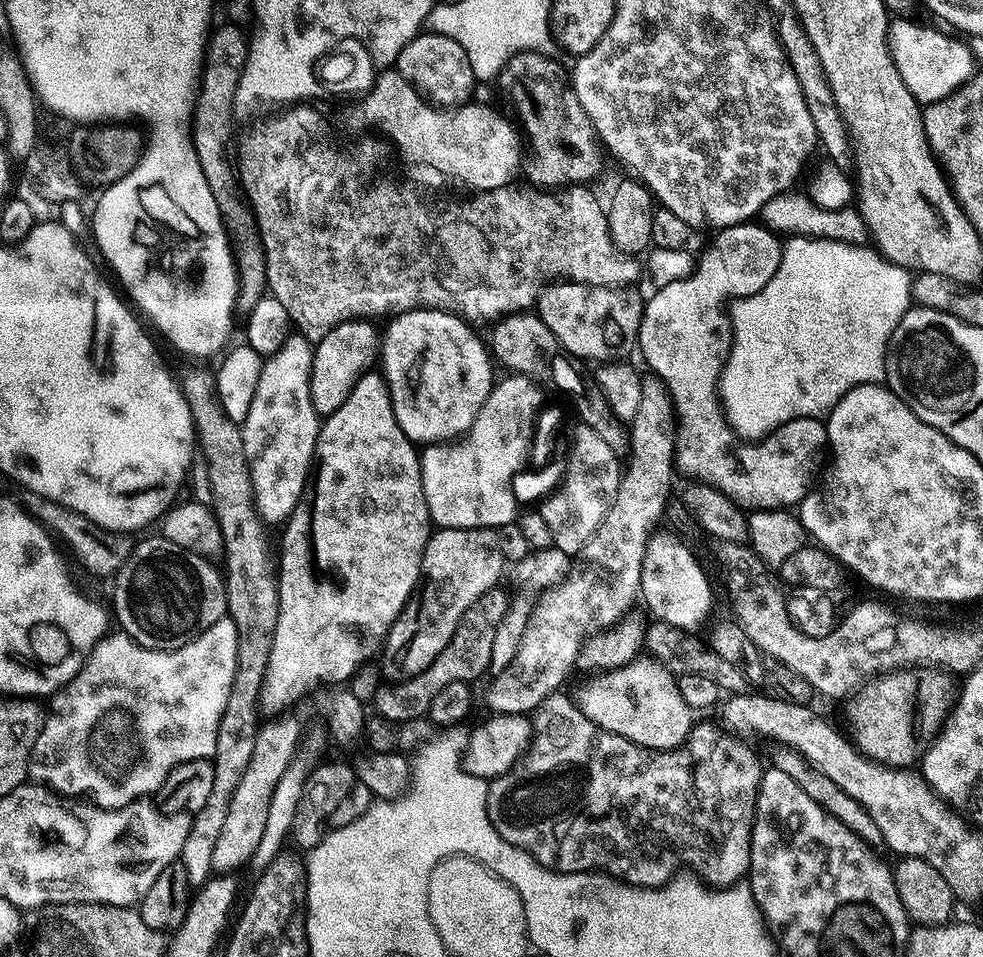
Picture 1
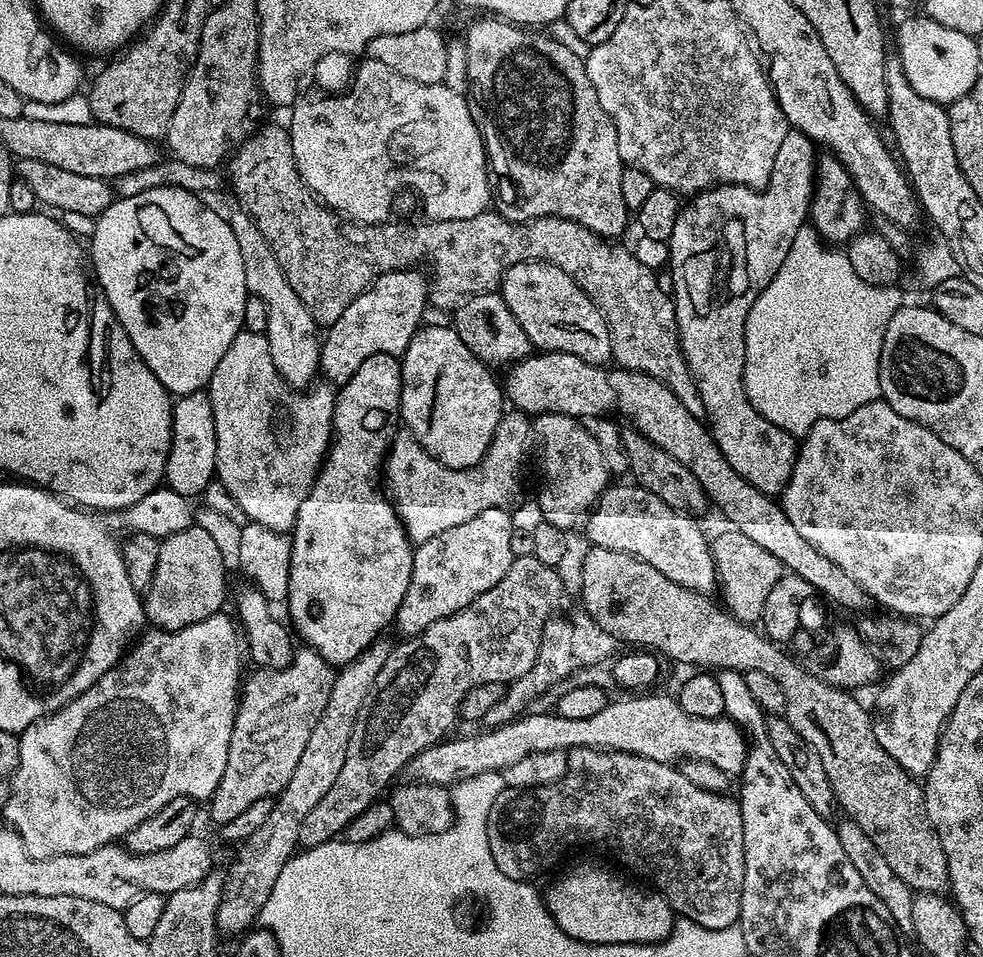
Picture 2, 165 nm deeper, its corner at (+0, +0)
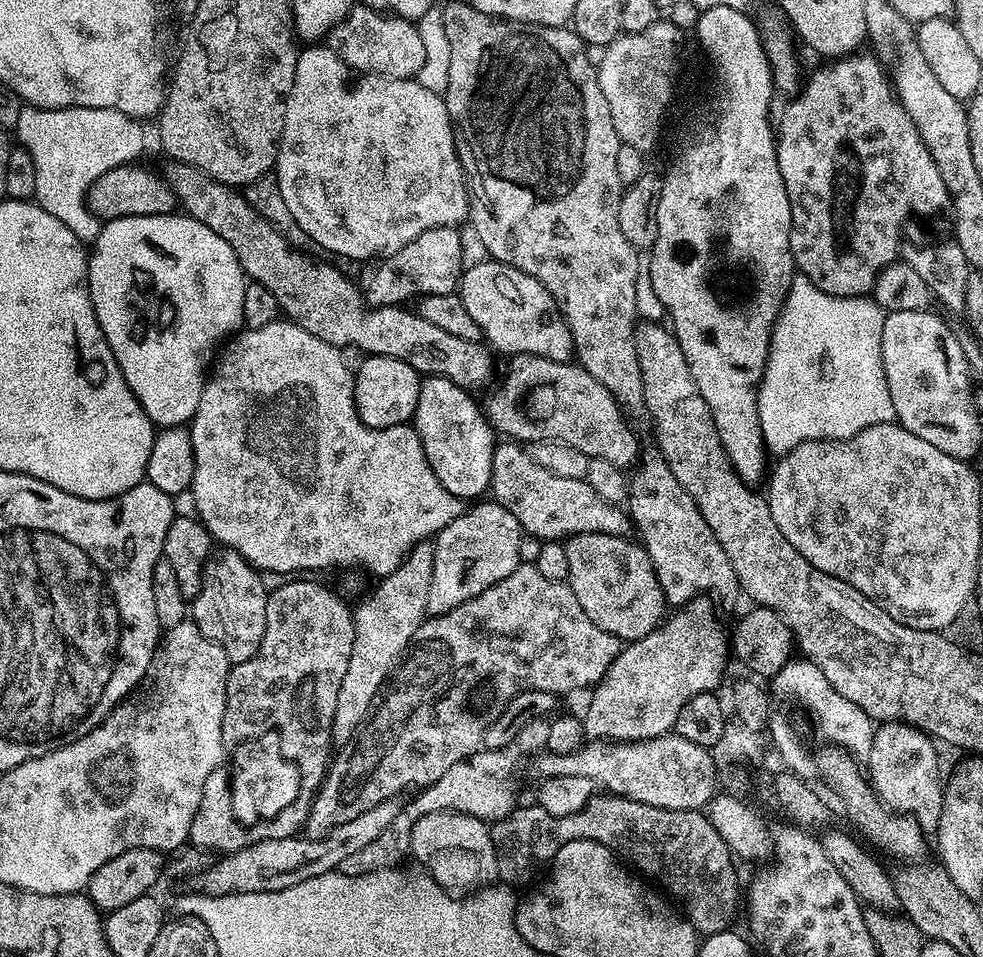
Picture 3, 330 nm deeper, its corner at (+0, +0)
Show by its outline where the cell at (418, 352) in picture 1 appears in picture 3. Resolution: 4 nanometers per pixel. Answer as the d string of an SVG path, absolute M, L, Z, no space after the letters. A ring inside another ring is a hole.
M445 376L427 377L420 385L420 397L414 417L414 427L418 438L422 442L422 450L426 454L426 462L430 462L430 470L434 470L434 478L450 494L454 494L459 500L465 502L475 501L484 491L492 488L492 459L498 443L497 433L484 415L481 405L471 391L458 386L450 378Z

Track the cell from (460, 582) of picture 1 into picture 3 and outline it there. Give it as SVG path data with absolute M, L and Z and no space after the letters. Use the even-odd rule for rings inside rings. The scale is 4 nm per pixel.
M484 502L465 507L464 513L435 537L434 574L430 578L428 595L428 611L433 616L446 614L482 594L482 590L490 590L490 586L502 582L502 578L521 565L518 542L522 529L518 518L498 502L480 503Z

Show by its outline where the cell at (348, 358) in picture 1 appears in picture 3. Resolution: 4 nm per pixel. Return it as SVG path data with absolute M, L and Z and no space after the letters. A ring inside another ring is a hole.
M431 228L426 234L418 234L414 242L402 246L393 256L387 257L379 265L380 269L372 276L372 281L366 287L366 299L372 306L404 306L422 296L433 296L434 294L446 294L456 292L461 275L466 267L464 260L464 240L459 236L456 228Z

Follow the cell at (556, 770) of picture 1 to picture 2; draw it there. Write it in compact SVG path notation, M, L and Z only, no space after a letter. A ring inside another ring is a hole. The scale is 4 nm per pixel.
M574 748L568 752L568 772L557 784L546 784L538 788L505 787L502 794L494 802L488 819L488 841L490 854L494 854L494 862L502 874L515 880L531 881L532 876L552 868L560 860L560 855L575 844L597 844L600 848L609 848L626 867L640 876L652 880L651 887L668 900L673 913L679 914L685 920L693 920L698 926L710 930L731 928L740 919L740 903L742 902L742 878L744 877L744 843L742 842L742 814L739 799L731 795L702 790L686 778L679 767L663 764L657 760L647 760L641 756L631 756L628 752L613 752L598 748Z

